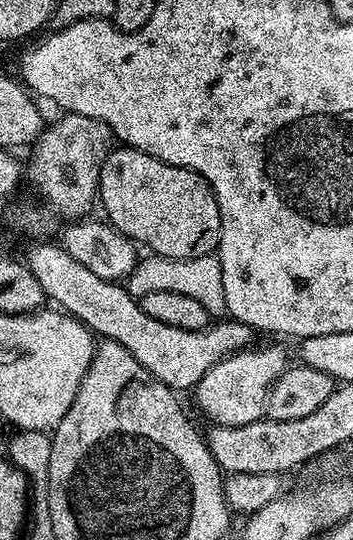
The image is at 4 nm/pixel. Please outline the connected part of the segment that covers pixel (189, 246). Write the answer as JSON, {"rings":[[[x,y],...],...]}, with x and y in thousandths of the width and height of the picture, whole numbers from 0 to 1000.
{"rings":[[[331,270],[312,280],[286,309],[280,378],[297,383],[306,413],[334,430],[363,437],[391,454],[422,457],[425,469],[470,474],[487,481],[575,478],[612,469],[626,444],[620,374],[598,344],[558,319],[507,307],[484,307],[428,285],[405,285],[363,270]]]}

